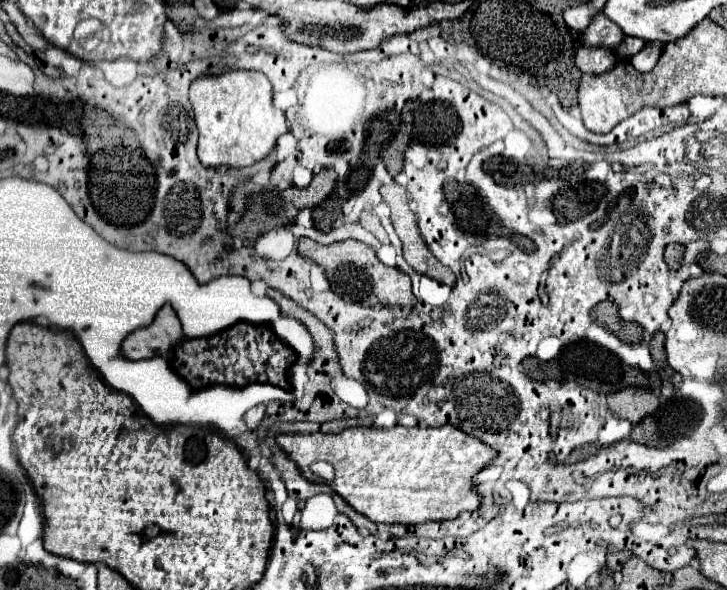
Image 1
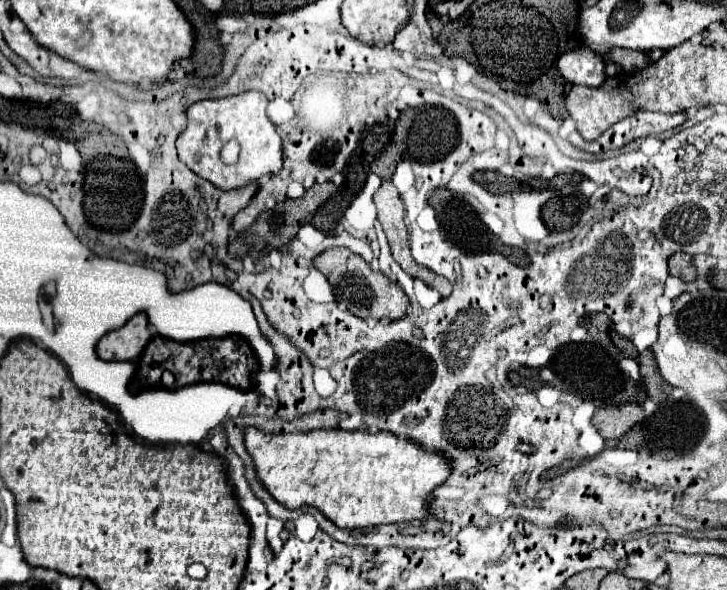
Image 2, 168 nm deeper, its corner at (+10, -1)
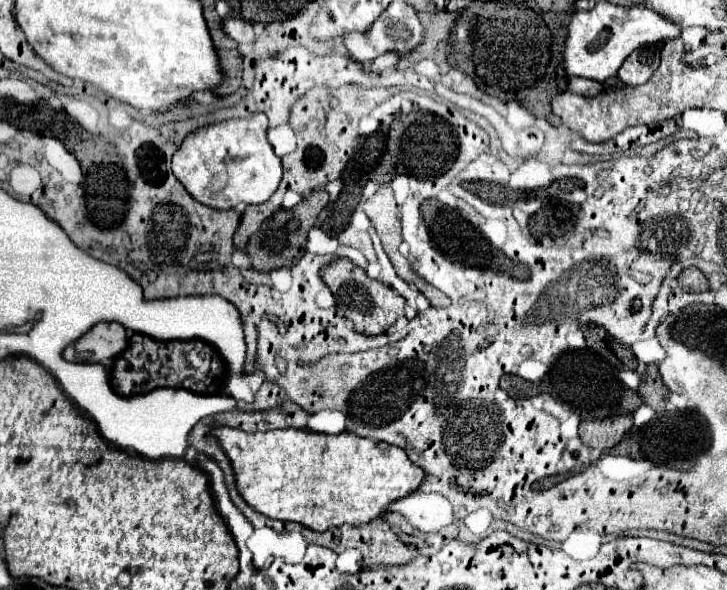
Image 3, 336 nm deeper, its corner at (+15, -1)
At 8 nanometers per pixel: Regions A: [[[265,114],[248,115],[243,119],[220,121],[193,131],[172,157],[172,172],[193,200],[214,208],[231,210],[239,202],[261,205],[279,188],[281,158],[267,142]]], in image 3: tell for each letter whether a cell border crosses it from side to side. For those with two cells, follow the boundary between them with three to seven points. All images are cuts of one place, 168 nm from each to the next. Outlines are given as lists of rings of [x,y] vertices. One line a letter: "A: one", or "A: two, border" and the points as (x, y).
A: one

